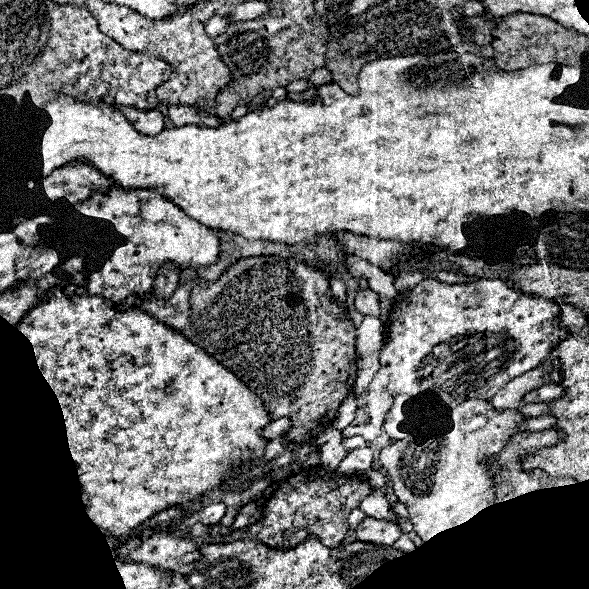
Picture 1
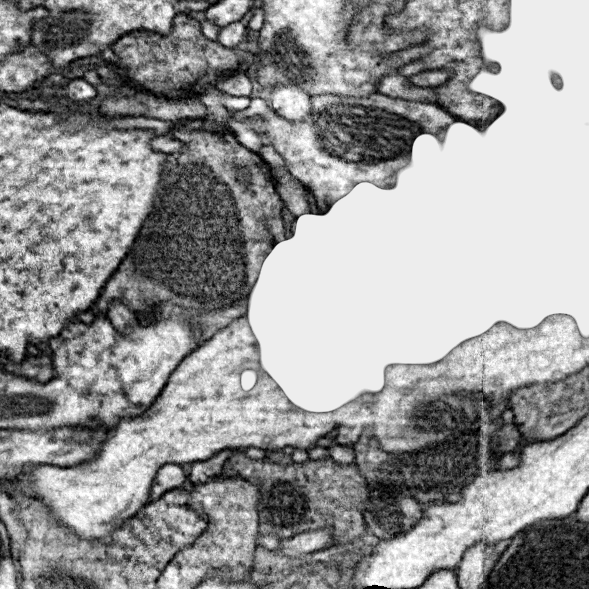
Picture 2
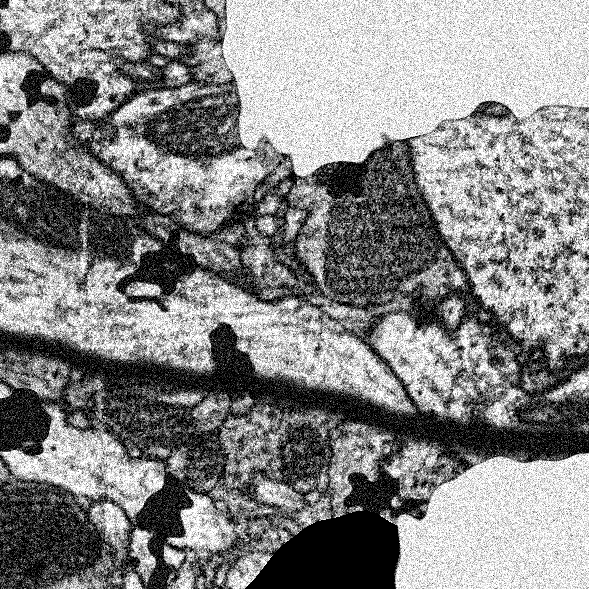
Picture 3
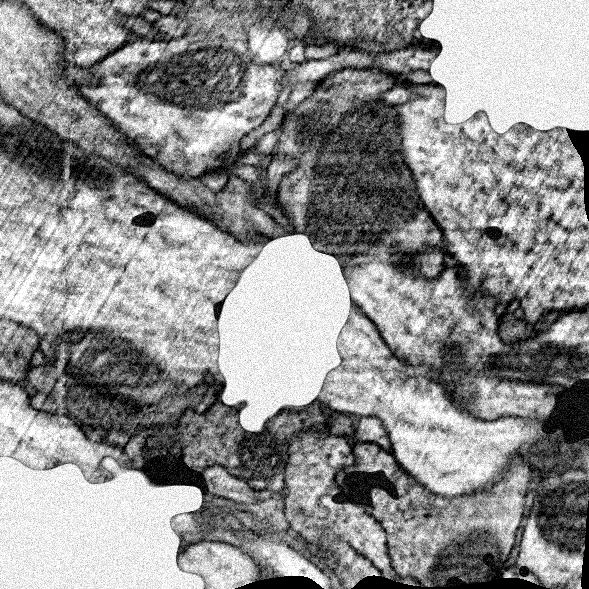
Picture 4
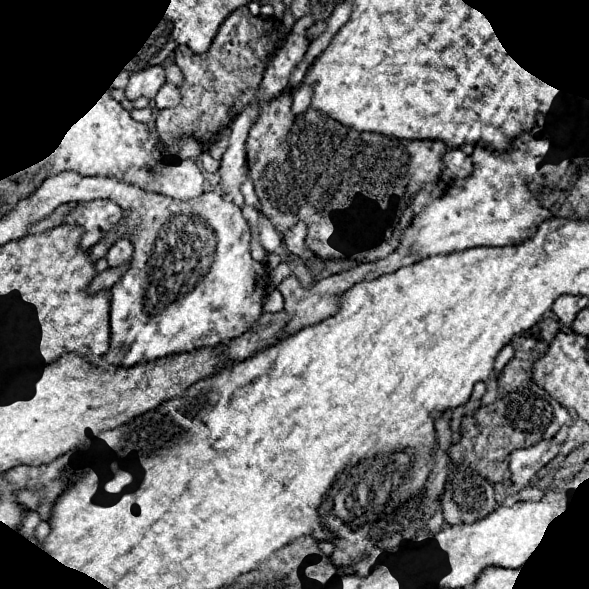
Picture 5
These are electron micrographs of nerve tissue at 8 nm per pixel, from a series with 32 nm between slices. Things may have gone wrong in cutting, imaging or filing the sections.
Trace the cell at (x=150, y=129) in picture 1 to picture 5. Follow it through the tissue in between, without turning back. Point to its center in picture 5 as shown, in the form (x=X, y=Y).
(x=567, y=308)

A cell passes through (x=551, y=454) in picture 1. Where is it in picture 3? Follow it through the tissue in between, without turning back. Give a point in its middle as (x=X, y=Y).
(x=82, y=16)

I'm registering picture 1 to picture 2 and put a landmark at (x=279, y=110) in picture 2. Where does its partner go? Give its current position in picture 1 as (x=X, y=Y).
(x=389, y=420)

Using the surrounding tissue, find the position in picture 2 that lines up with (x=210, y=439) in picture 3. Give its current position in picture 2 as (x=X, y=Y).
(x=375, y=487)

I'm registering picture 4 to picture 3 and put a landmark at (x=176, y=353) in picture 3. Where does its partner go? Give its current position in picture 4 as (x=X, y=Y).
(x=151, y=289)

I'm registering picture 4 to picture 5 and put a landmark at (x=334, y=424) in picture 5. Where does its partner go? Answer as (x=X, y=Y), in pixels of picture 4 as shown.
(x=145, y=299)

